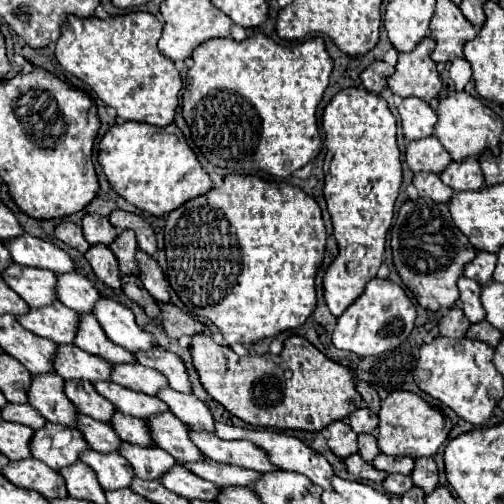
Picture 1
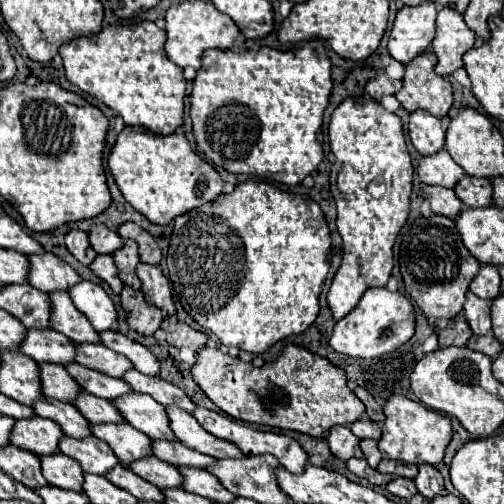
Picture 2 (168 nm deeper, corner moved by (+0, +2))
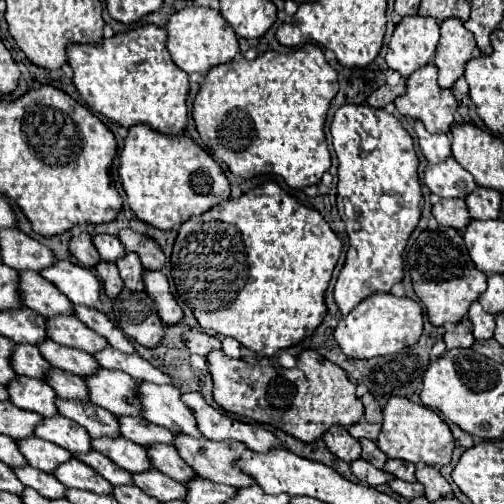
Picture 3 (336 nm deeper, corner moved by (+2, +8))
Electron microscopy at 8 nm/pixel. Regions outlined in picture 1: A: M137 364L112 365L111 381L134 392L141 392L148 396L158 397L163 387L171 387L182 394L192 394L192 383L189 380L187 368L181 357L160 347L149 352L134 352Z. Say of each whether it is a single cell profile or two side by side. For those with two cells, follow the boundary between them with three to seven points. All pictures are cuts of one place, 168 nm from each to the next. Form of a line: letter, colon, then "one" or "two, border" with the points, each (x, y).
A: two, border (137, 363), (157, 370), (167, 380), (169, 386)

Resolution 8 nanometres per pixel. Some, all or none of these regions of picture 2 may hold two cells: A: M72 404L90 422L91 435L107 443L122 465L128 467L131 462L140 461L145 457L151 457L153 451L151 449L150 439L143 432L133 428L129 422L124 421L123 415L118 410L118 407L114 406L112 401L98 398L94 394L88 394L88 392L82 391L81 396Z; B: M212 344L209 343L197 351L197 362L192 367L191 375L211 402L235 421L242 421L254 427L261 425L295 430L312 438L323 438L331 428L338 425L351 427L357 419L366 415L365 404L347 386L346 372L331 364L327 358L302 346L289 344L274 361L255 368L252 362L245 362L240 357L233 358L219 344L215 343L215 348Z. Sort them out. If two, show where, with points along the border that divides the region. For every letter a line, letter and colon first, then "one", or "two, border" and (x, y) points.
A: two, border (123, 421), (109, 424), (90, 423)
B: one

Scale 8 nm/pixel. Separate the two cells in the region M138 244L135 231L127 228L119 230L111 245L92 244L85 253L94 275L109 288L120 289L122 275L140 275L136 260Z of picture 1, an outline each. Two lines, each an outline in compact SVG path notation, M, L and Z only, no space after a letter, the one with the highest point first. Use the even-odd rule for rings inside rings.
M129 228L119 230L117 238L111 242L109 249L112 250L115 258L117 259L121 275L140 275L140 270L136 260L138 244L135 231L131 231Z
M92 244L84 256L98 280L102 280L111 289L120 289L122 275L119 271L117 259L112 250L109 249L109 245Z

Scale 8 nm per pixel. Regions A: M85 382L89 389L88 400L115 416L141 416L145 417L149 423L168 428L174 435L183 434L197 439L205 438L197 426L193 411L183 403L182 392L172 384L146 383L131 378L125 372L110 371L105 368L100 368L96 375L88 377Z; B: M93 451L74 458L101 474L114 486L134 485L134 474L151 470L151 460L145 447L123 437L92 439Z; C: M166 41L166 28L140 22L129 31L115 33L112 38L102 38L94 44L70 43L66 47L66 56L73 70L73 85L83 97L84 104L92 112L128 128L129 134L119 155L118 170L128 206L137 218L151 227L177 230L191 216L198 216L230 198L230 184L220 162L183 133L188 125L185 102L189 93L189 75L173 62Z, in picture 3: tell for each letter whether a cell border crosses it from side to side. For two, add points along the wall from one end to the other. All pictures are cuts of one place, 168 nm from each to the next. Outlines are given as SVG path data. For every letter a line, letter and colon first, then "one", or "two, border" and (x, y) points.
A: two, border (139, 381), (137, 390), (144, 416)
B: two, border (93, 451), (100, 451), (133, 474)
C: two, border (128, 129), (135, 123), (141, 122), (163, 133), (182, 133)

